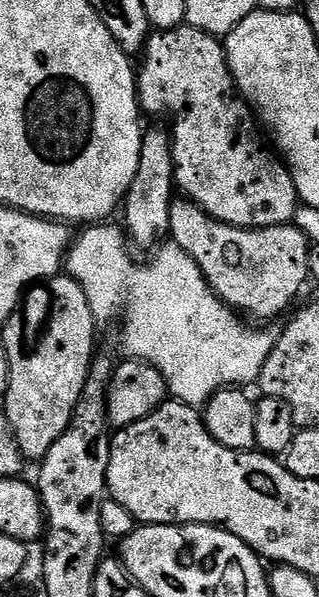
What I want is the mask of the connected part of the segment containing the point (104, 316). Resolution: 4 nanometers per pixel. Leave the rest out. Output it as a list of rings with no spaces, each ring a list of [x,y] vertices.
[[[108,225],[85,226],[81,230],[84,232],[75,236],[66,256],[66,271],[74,281],[78,281],[78,285],[82,285],[82,293],[86,293],[86,301],[90,301],[90,313],[94,313],[97,324],[112,323],[124,315],[124,328],[120,331],[123,358],[149,363],[158,369],[166,381],[169,396],[177,403],[197,409],[203,408],[214,393],[225,387],[239,388],[248,385],[244,383],[255,384],[262,373],[262,365],[266,365],[266,357],[270,357],[274,349],[277,336],[263,331],[260,328],[263,326],[249,325],[237,312],[227,307],[216,296],[214,289],[210,289],[202,269],[198,269],[194,257],[190,257],[186,249],[171,241],[165,242],[151,256],[153,259],[149,263],[139,267],[132,263],[133,252],[125,228],[120,225],[104,226]]]

